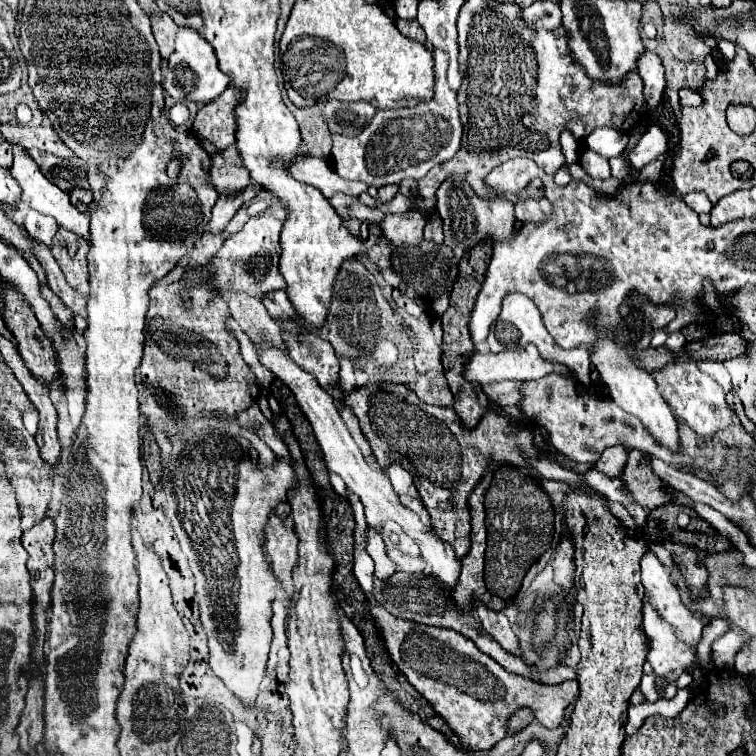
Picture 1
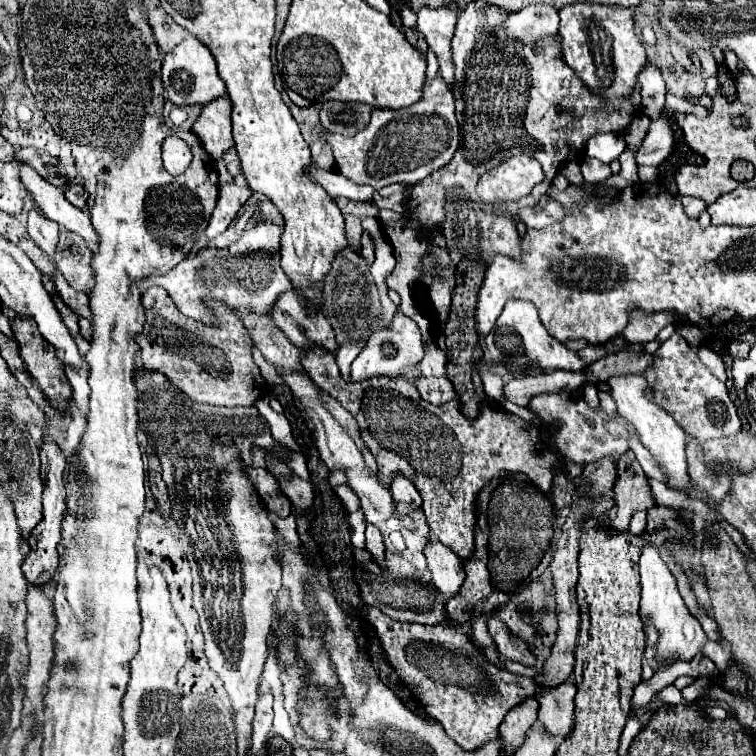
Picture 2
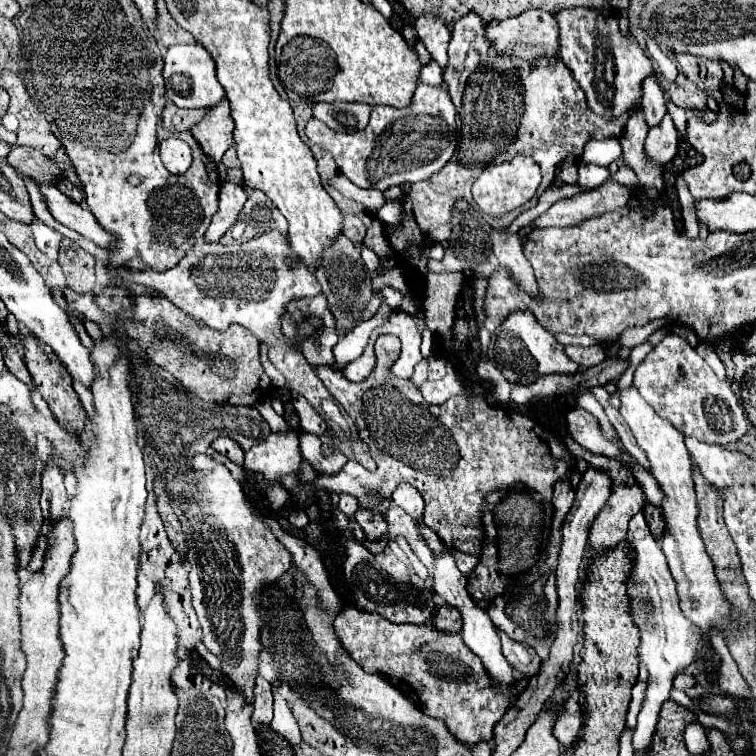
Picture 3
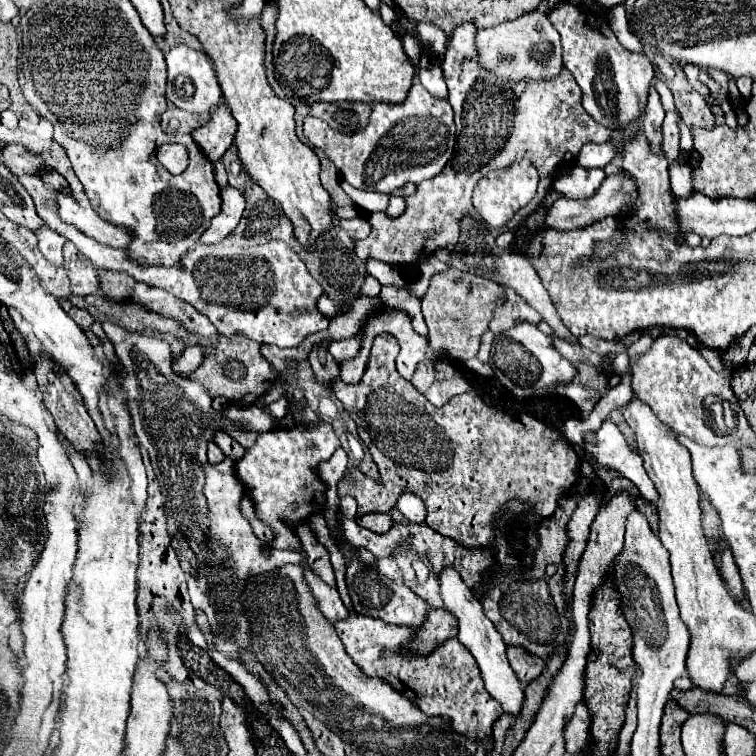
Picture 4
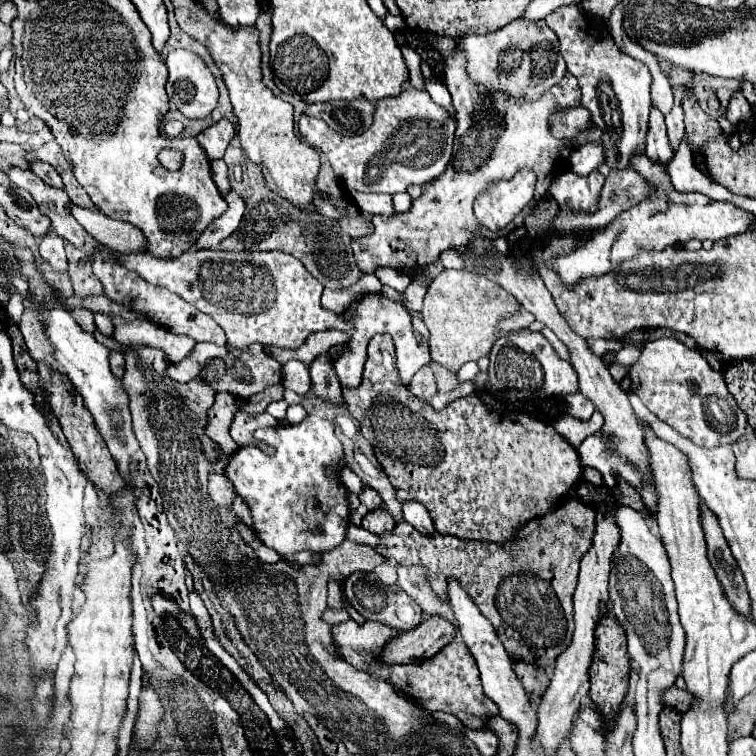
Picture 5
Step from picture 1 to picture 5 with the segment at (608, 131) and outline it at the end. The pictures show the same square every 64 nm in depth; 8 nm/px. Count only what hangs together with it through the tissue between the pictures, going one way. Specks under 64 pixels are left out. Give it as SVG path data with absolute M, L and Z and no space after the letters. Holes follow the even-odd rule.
M584 144L570 152L570 170L578 176L588 176L588 172L596 170L604 162L604 148L600 144Z

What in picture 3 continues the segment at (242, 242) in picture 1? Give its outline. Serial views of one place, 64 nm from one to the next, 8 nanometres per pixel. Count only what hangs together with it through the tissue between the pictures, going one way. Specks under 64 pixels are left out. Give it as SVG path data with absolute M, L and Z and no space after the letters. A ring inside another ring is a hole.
M266 232L246 244L194 244L168 272L128 272L128 268L110 268L110 274L162 292L174 306L214 330L240 324L260 342L290 344L290 338L282 332L286 306L296 298L320 294L320 284L314 274L308 272L304 264L288 264L290 256L292 248L288 248L286 236Z

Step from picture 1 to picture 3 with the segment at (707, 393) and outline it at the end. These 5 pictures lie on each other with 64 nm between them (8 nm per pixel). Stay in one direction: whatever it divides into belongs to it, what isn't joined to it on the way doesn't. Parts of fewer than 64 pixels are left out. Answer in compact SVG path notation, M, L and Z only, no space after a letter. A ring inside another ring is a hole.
M668 334L638 364L634 372L634 386L660 414L660 418L670 420L684 436L694 436L706 444L726 446L738 442L748 432L748 420L732 384L728 380L720 380L696 350L676 334Z

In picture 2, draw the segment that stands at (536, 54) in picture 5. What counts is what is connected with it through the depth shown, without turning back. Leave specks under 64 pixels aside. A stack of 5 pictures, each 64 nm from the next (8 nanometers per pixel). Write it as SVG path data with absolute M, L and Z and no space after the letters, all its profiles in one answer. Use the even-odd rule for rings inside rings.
M536 4L510 14L502 24L502 32L514 42L536 44L540 38L554 36L558 32L558 22L556 8Z

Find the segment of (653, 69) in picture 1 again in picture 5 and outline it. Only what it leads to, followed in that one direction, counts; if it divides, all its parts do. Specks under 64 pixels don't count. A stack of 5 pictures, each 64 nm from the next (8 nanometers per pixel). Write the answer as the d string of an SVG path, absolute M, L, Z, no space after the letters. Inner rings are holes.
M656 108L650 110L650 130L648 130L648 140L646 140L646 156L652 162L664 164L664 168L674 158L672 144L668 144L668 136L666 136L664 116Z

